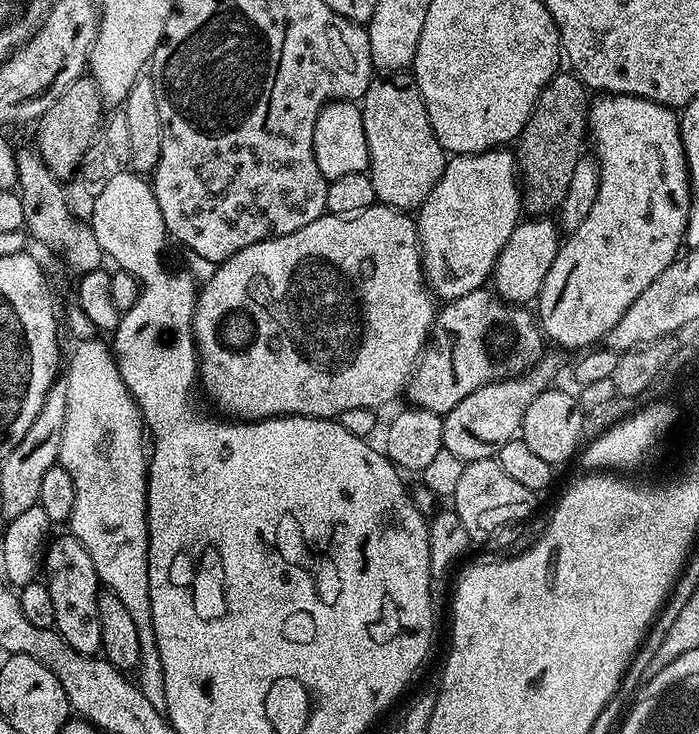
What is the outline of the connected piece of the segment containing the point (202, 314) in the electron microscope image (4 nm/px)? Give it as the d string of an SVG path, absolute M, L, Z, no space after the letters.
M379 202L351 216L325 214L310 222L310 226L294 230L294 234L254 242L254 246L238 250L238 254L215 265L211 271L212 277L199 289L192 319L192 336L196 340L198 353L198 380L202 385L202 392L204 388L205 394L217 408L215 411L225 412L228 415L225 417L235 418L240 422L268 420L272 416L313 416L331 420L338 418L342 410L355 410L357 406L380 410L383 404L390 403L399 392L401 395L407 389L420 353L428 342L438 311L437 301L424 278L424 266L420 258L420 235L416 232L415 219L407 211Z

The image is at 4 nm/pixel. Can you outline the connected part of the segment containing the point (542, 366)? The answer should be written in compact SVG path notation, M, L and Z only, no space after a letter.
M544 358L529 368L523 376L514 376L510 380L496 380L493 384L474 390L474 394L466 394L466 398L462 398L462 402L458 402L454 410L443 413L444 451L465 462L493 459L500 448L506 446L506 442L510 442L519 433L526 406L530 406L530 402L553 383L552 375L555 372L555 366L548 358Z

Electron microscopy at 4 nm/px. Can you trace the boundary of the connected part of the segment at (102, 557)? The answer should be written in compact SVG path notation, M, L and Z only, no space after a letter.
M100 338L82 340L75 346L77 348L73 350L72 357L69 360L67 357L66 360L66 372L68 368L68 377L66 377L66 426L62 430L62 450L60 451L60 459L58 461L66 470L66 474L70 474L70 479L74 482L74 510L70 514L67 527L70 529L71 535L76 536L78 542L82 542L82 546L86 546L86 550L90 554L90 562L94 562L94 570L98 574L101 585L107 591L113 592L126 605L126 610L130 610L130 619L134 622L134 627L138 629L138 642L140 643L140 667L135 673L134 683L140 688L143 697L147 697L147 701L156 710L164 714L166 713L166 678L162 670L160 651L156 645L154 622L152 621L152 611L150 610L150 578L148 577L148 461L150 456L146 448L144 452L146 429L140 414L140 407L136 404L136 399L130 394L126 382L122 382L122 374L118 370L116 358L112 354L111 347L105 341L103 344Z

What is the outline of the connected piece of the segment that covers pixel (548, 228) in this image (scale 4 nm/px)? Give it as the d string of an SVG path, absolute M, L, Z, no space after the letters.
M528 218L516 225L510 234L502 254L498 258L490 277L491 287L501 300L510 304L527 305L527 300L535 301L540 295L546 274L556 257L556 251L562 243L562 233L555 223L548 218Z

